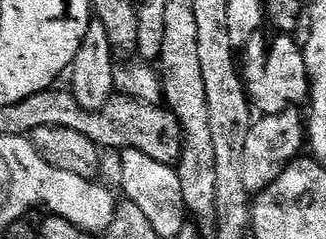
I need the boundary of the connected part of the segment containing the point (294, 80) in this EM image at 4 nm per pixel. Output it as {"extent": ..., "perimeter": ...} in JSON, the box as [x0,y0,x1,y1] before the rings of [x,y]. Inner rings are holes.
{"extent":[242,35,310,115],"perimeter":[[[279,35],[275,37],[275,41],[270,48],[265,48],[258,44],[254,48],[249,47],[245,58],[242,60],[243,82],[246,85],[246,93],[250,97],[251,105],[261,115],[277,115],[282,111],[295,109],[302,105],[309,99],[310,92],[310,77],[307,74],[307,65],[304,63],[304,56],[299,43],[291,35]]]}

